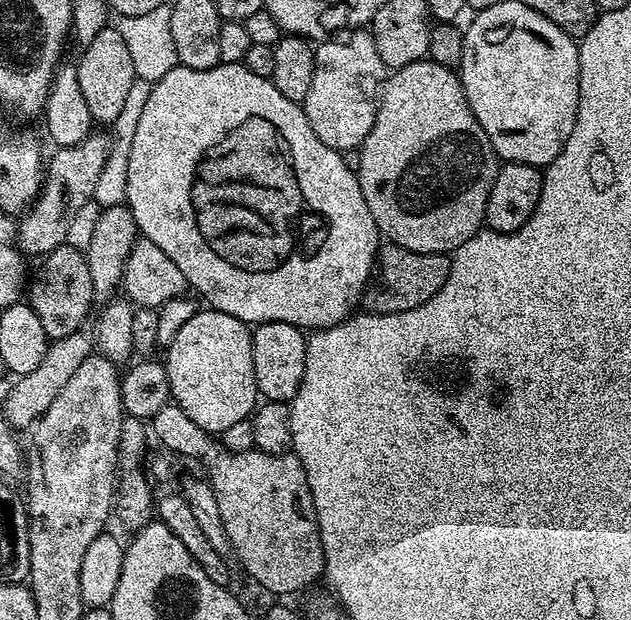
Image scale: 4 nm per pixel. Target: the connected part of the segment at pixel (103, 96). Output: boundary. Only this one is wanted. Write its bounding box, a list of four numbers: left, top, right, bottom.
[75,27,138,126]

